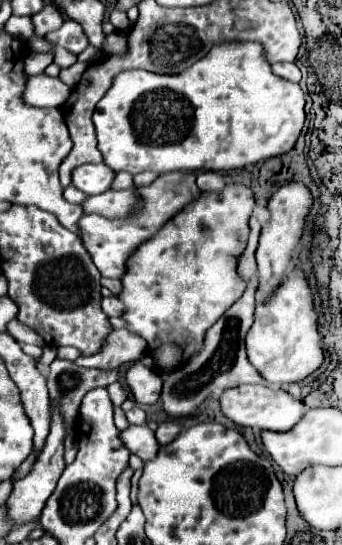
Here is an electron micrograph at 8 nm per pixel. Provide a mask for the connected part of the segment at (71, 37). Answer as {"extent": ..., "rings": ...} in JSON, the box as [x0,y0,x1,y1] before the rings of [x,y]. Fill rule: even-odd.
{"extent":[45,19,89,55],"rings":[[[67,19],[67,21],[61,25],[61,29],[49,33],[45,39],[47,39],[49,43],[57,45],[57,47],[69,49],[69,51],[75,53],[75,55],[79,55],[79,53],[89,45],[83,27],[81,27],[79,23],[75,23],[75,21],[71,21],[71,19]]]}

